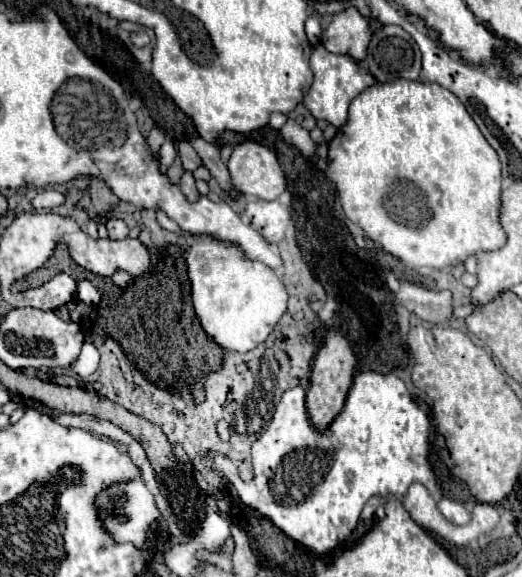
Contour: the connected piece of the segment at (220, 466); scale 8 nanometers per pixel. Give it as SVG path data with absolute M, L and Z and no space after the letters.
M355 372L353 386L349 388L343 410L335 416L335 420L327 426L327 430L317 430L305 408L305 388L297 386L287 390L281 396L281 402L275 408L271 424L261 432L255 440L253 468L255 478L251 484L245 484L241 478L233 476L233 466L227 456L217 452L205 452L201 462L207 470L219 474L227 484L237 492L245 506L253 508L259 516L273 522L281 532L299 544L311 548L317 554L325 554L335 550L345 538L355 530L359 514L365 502L373 496L405 496L407 488L413 482L421 482L431 496L439 502L441 488L437 486L437 478L429 466L429 418L427 414L413 402L407 386L394 374L379 372Z

